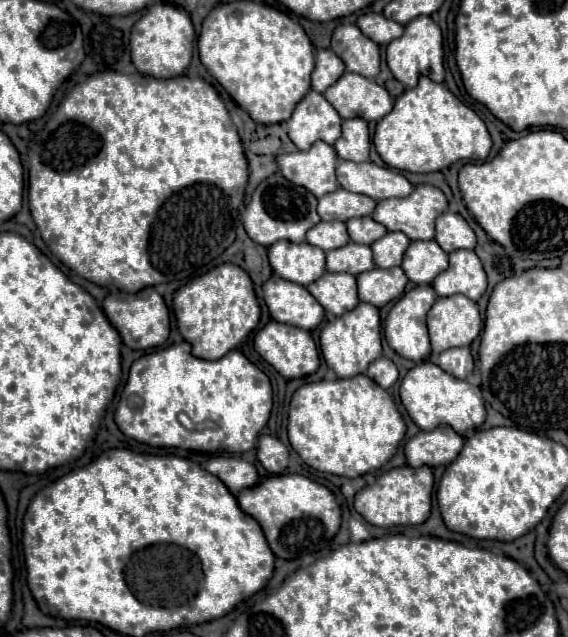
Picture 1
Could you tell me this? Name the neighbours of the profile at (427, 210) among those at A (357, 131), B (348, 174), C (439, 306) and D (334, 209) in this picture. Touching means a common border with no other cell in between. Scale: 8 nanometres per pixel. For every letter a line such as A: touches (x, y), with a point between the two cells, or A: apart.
A: apart
B: touches (397, 196)
C: apart
D: touches (374, 209)

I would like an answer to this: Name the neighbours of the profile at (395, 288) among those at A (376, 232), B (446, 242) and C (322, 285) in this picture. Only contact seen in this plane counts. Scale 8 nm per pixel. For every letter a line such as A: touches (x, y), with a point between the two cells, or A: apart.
A: apart
B: apart
C: touches (357, 289)

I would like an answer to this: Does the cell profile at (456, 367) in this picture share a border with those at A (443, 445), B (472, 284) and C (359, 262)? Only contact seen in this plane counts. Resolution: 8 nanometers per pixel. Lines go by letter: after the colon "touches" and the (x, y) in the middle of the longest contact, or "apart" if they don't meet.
A: apart
B: apart
C: apart

